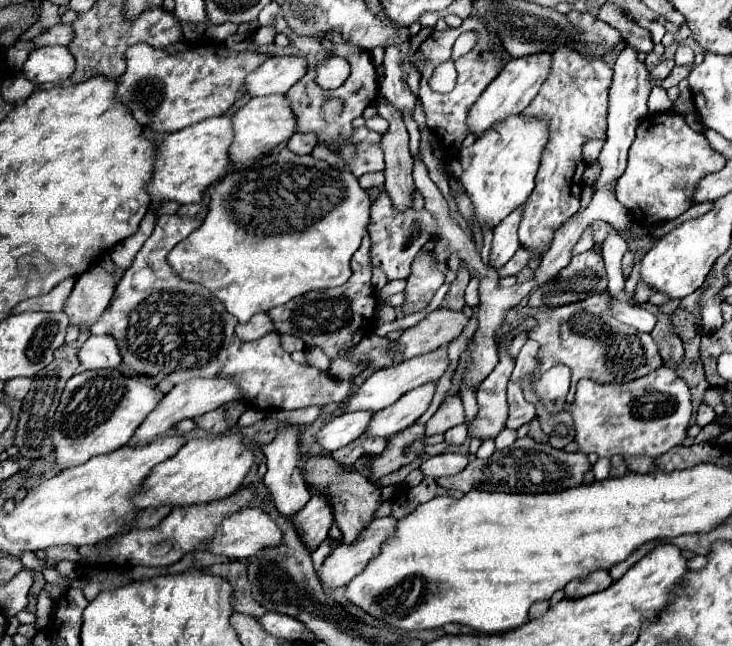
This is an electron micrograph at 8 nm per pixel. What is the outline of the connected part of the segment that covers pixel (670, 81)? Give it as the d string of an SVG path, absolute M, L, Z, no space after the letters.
M682 65L682 67L674 67L672 71L670 71L670 75L664 79L664 89L670 89L670 87L674 87L674 85L678 85L682 79L686 79L688 77L688 73L690 73L690 65Z

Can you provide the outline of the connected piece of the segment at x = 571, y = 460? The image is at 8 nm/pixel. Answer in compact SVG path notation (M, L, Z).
M532 437L516 439L512 447L504 451L494 451L494 455L486 461L474 459L466 465L466 469L454 477L438 479L438 485L446 489L460 489L468 493L470 489L486 489L486 491L502 491L502 493L556 493L562 489L572 489L584 483L584 473L590 471L592 465L584 453L568 453L552 449L550 445L536 443Z

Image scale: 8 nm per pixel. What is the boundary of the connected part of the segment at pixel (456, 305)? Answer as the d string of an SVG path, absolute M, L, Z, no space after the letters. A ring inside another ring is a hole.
M460 269L458 277L456 277L454 283L450 285L450 291L448 291L448 295L446 295L446 299L442 301L440 307L462 311L464 305L466 305L466 303L464 303L464 289L466 289L468 281L470 281L470 273L466 273L466 269Z

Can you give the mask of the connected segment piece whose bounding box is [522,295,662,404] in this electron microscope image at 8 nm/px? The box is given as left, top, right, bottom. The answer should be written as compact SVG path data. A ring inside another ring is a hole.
M592 295L584 301L538 311L534 315L534 319L538 321L538 327L527 331L527 336L537 340L540 345L536 357L539 364L532 374L524 376L522 380L522 390L525 395L531 389L529 385L534 376L540 376L559 363L568 365L572 369L568 404L574 401L576 383L580 379L592 379L602 385L628 383L652 373L662 365L654 339L650 335L634 335L634 329L620 325L620 321L612 317L608 303L610 303L608 295Z

